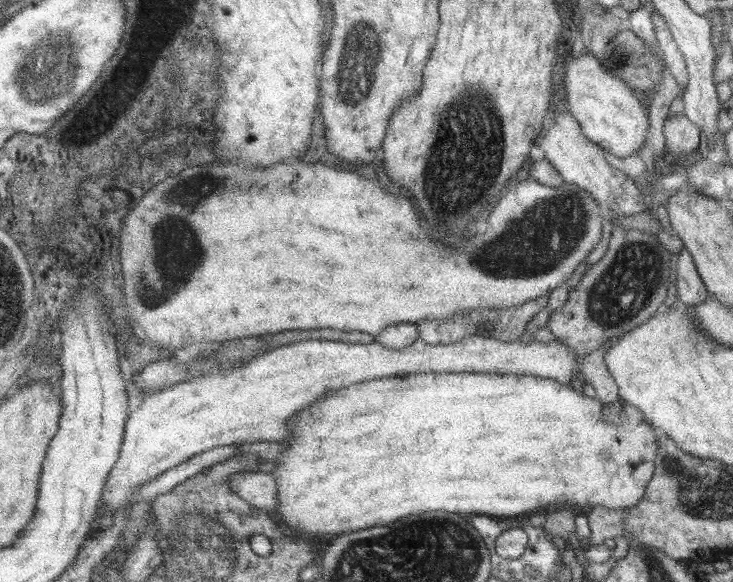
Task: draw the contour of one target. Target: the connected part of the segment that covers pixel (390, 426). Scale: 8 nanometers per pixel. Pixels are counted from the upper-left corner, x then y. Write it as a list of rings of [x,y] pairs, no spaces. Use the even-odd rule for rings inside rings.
[[[427,373],[370,380],[323,395],[318,402],[295,415],[290,424],[294,426],[292,435],[283,441],[288,447],[274,460],[276,468],[271,471],[277,481],[278,492],[276,510],[272,514],[291,530],[323,541],[328,536],[370,529],[427,510],[443,510],[462,516],[479,515],[479,512],[489,516],[519,516],[525,515],[525,512],[527,515],[535,513],[529,508],[545,508],[553,504],[569,504],[573,508],[582,508],[585,504],[592,507],[599,504],[612,509],[631,507],[643,496],[644,488],[653,474],[657,450],[657,437],[653,428],[632,404],[620,397],[615,402],[602,402],[571,386],[531,375]]]

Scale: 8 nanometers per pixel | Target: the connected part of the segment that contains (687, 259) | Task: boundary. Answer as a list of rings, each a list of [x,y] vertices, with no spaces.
[[[681,247],[677,256],[675,288],[679,296],[679,305],[692,307],[699,304],[708,295],[691,255],[685,247]]]

